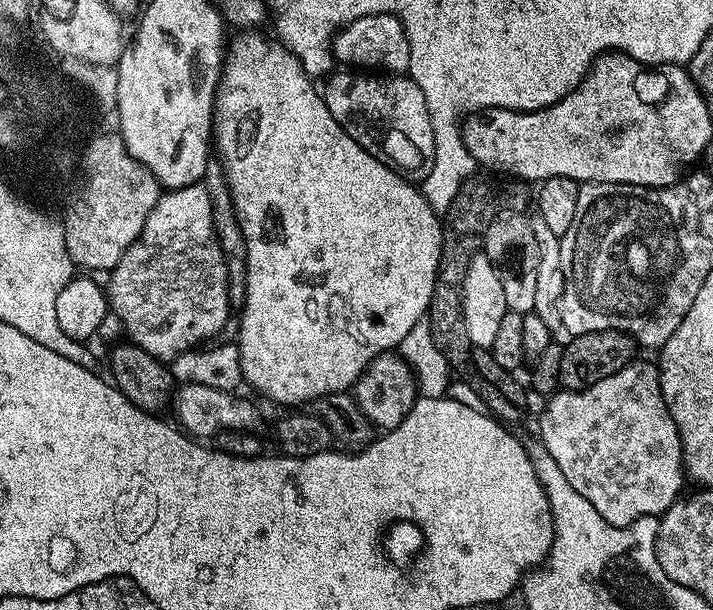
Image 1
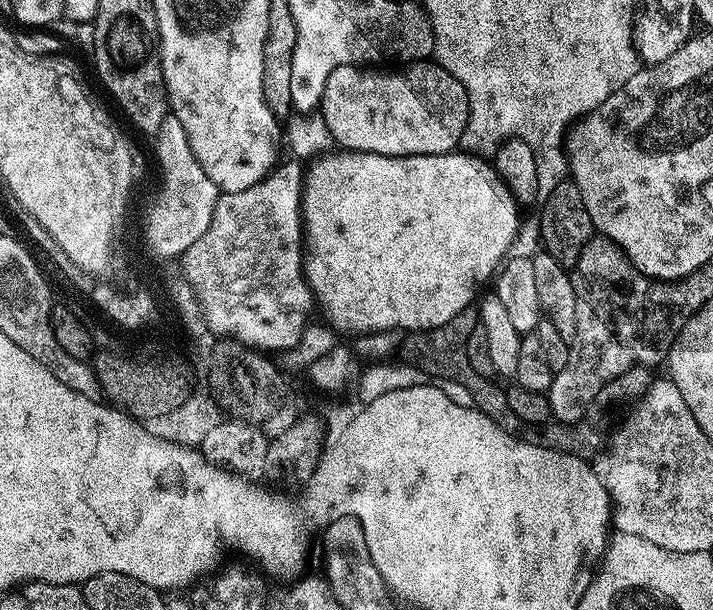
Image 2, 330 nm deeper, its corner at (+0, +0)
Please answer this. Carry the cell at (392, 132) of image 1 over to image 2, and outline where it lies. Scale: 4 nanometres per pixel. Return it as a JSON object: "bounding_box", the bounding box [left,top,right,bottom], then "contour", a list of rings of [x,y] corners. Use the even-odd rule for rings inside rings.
{"bounding_box":[319,62,468,156],"contour":[[[408,62],[397,72],[361,70],[347,64],[326,78],[319,111],[331,139],[349,152],[369,152],[382,156],[441,156],[459,145],[468,121],[468,99],[464,88],[442,65],[435,62]]]}

